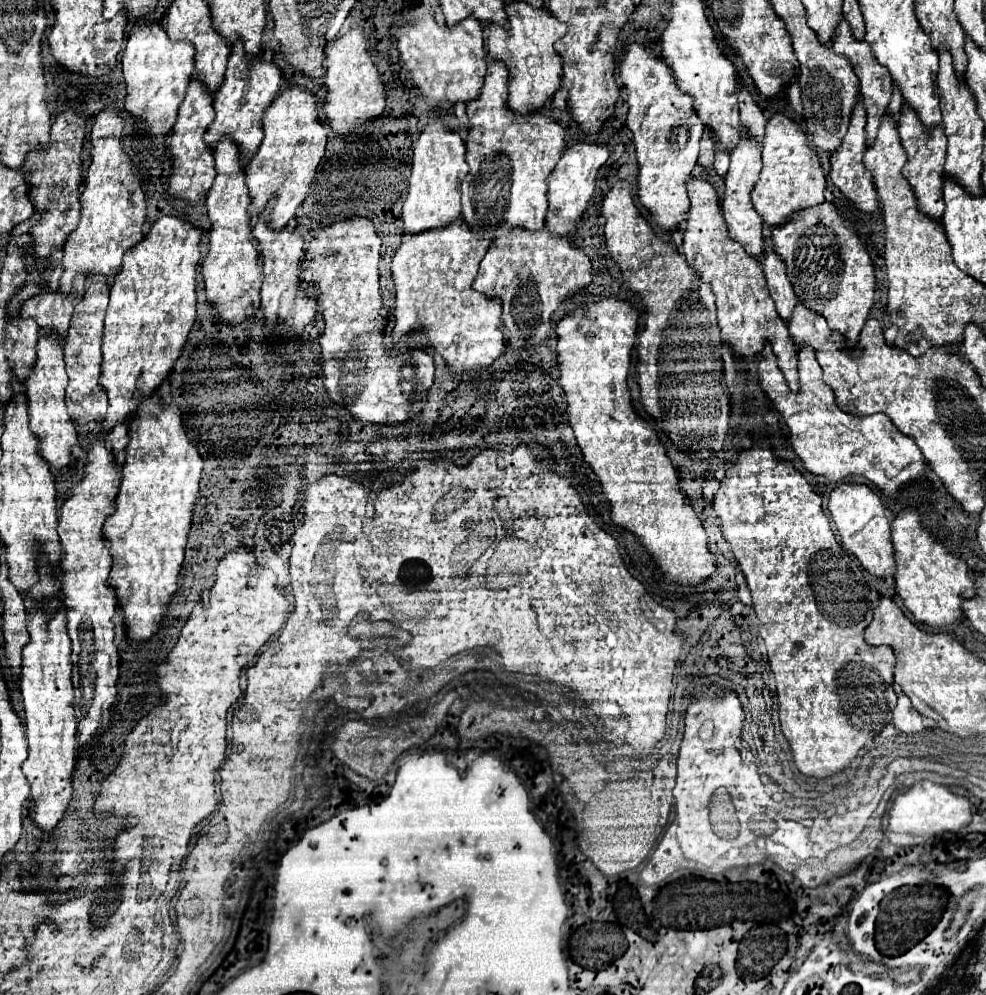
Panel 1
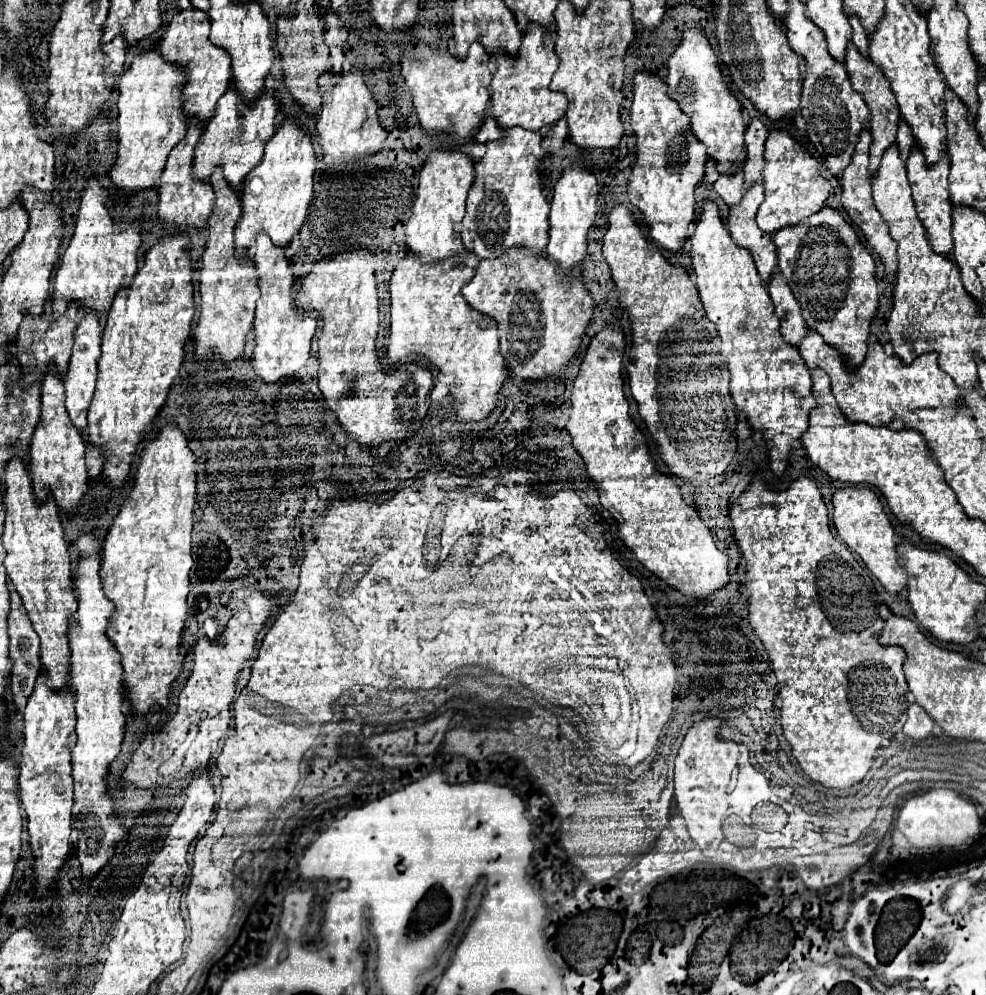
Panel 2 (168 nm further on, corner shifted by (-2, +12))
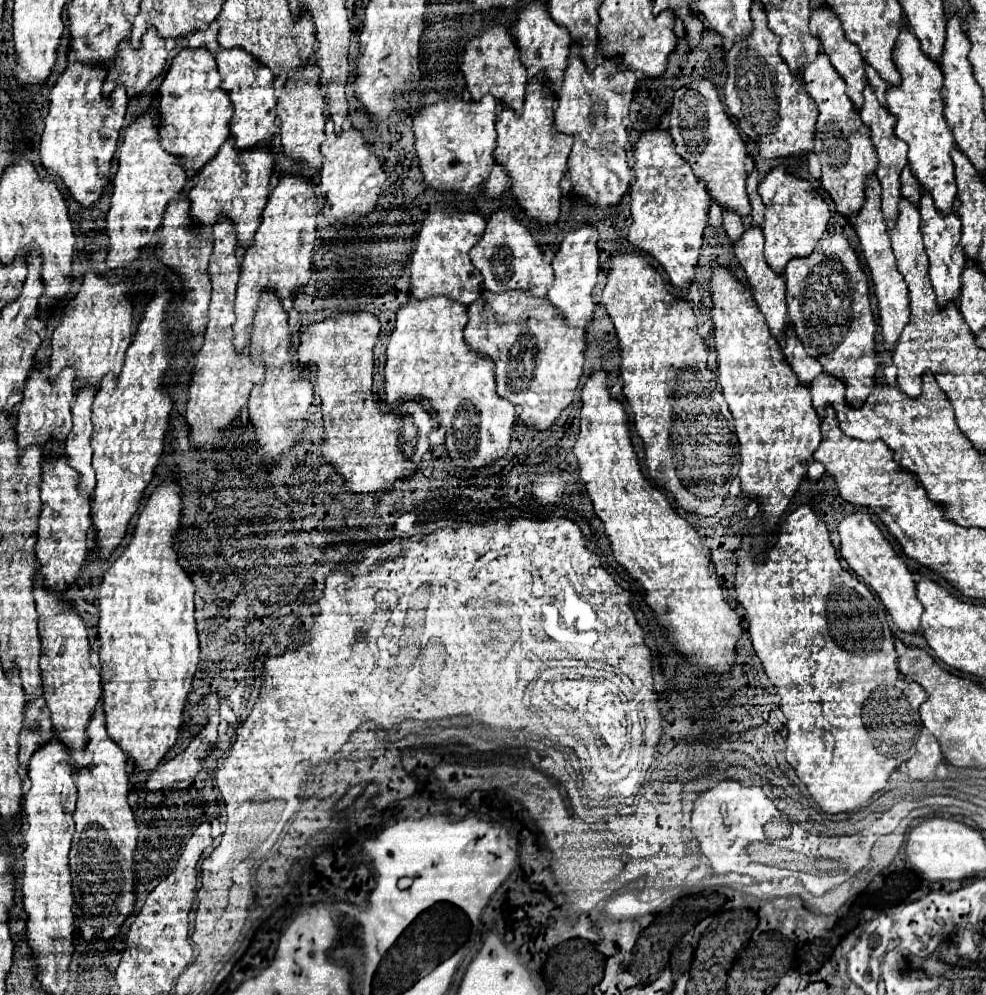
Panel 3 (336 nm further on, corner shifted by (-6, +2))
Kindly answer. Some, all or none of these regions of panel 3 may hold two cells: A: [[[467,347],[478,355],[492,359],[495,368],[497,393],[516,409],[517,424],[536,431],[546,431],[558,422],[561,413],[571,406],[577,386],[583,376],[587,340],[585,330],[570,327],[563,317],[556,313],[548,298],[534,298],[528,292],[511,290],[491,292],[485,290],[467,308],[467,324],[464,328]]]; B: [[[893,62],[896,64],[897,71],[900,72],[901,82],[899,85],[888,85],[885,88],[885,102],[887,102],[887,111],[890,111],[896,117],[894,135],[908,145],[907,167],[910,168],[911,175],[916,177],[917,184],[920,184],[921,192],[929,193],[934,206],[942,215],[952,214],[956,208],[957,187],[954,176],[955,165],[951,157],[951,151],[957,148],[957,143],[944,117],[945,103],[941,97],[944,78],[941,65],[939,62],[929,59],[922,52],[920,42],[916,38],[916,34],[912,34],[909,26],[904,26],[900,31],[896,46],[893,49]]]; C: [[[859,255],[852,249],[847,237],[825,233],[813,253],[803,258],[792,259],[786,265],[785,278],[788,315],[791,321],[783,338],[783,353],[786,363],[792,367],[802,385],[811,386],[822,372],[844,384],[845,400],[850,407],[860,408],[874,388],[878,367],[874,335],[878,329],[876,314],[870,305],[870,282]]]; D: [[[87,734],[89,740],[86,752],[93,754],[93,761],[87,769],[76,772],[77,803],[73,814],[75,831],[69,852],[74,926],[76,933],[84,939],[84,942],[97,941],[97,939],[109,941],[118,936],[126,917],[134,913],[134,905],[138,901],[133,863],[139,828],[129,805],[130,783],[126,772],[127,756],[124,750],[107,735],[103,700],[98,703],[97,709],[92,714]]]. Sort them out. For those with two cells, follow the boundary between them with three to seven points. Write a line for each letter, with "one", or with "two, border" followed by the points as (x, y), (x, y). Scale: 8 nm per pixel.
A: one
B: one
C: two, border (790, 324), (803, 349), (819, 363), (823, 371)
D: one

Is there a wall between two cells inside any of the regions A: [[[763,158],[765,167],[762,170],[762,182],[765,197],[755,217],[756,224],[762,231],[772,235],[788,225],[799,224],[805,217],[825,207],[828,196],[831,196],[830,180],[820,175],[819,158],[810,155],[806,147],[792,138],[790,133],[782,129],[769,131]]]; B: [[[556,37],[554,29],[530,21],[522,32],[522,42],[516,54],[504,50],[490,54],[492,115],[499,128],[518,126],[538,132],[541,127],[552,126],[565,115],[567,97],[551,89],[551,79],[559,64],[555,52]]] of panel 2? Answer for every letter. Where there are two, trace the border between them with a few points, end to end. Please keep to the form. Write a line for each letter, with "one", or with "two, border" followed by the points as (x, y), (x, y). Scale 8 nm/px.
A: one
B: one

